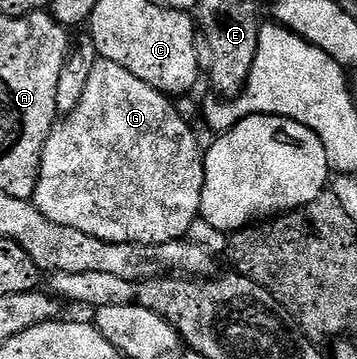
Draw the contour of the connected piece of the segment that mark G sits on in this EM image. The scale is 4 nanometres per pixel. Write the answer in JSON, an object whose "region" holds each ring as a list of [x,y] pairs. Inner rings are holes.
{"region":[[[98,59],[94,63],[94,72],[86,83],[86,91],[78,102],[78,107],[70,111],[63,119],[57,120],[52,126],[52,133],[46,139],[46,147],[40,160],[40,178],[36,184],[34,204],[46,215],[46,219],[54,219],[54,223],[62,223],[62,227],[74,227],[78,231],[86,231],[86,235],[94,235],[94,239],[102,239],[110,243],[138,243],[139,245],[157,245],[179,241],[187,234],[188,228],[200,217],[200,204],[204,190],[204,158],[202,145],[196,138],[189,122],[181,115],[175,104],[171,105],[169,98],[158,92],[150,83],[142,83],[138,75],[130,75],[126,67],[118,67],[118,63],[110,63]]]}

